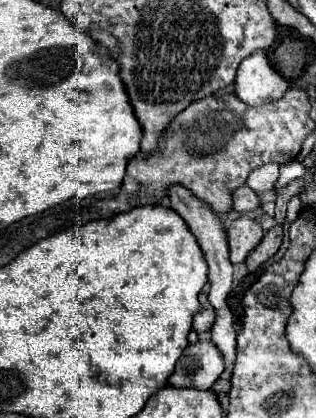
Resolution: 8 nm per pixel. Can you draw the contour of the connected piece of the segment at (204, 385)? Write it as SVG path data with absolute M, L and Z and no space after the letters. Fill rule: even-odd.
M198 340L196 344L188 344L182 356L176 362L176 370L170 376L168 384L174 388L196 388L196 390L210 390L212 384L218 380L218 376L224 370L222 356L218 354L218 348L210 340Z

